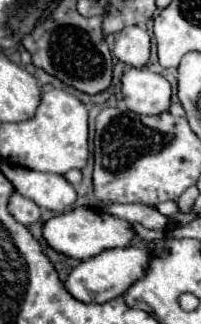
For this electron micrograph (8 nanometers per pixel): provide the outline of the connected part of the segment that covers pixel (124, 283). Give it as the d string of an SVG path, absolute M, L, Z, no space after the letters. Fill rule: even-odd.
M123 247L103 251L83 263L79 263L69 277L65 279L65 289L81 303L107 303L119 295L123 295L141 275L145 275L145 259L149 259L147 249Z

